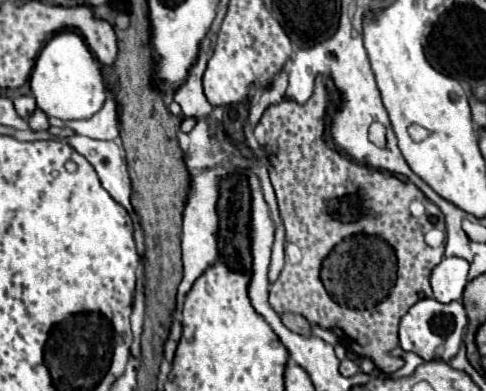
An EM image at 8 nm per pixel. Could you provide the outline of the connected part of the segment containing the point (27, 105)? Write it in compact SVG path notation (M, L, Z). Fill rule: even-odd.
M20 96L16 100L16 112L22 116L22 118L28 118L28 114L36 108L36 102L32 96Z

